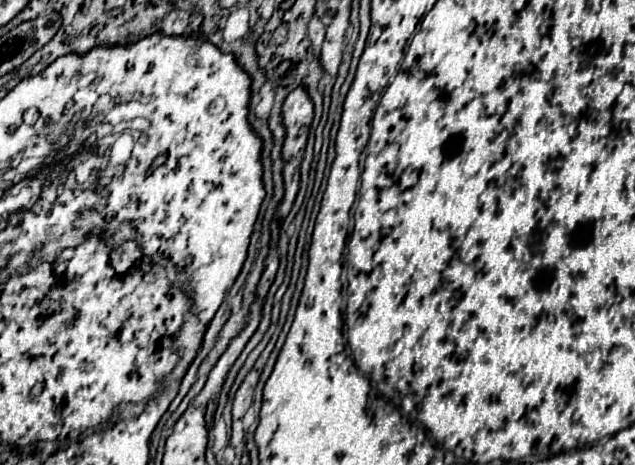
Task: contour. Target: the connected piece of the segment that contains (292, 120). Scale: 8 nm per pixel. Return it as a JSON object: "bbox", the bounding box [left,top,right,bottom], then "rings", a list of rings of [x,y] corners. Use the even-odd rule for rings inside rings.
{"bbox":[283,87,313,203],"rings":[[[305,87],[293,89],[285,103],[283,103],[283,125],[287,131],[285,145],[283,145],[283,179],[285,179],[285,193],[291,193],[289,203],[293,203],[297,191],[299,191],[299,167],[303,161],[305,145],[309,127],[313,123],[313,101]]]}

